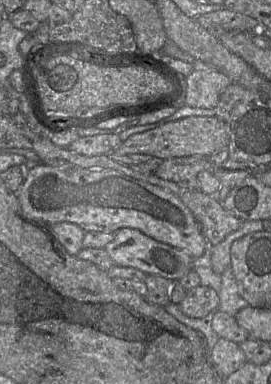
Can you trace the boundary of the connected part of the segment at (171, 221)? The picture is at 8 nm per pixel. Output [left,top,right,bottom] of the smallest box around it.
[16,162,209,261]

